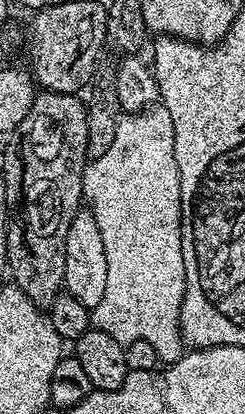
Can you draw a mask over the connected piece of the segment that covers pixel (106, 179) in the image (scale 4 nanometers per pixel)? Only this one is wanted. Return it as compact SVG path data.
M156 105L142 113L127 113L120 118L119 135L113 141L113 145L109 145L109 149L105 149L105 153L101 153L99 159L91 159L87 168L83 170L83 197L91 216L97 221L97 229L101 229L101 237L105 241L105 265L109 269L101 308L101 329L109 333L113 341L124 345L133 341L145 341L153 345L164 364L174 363L185 351L183 338L179 336L179 314L185 297L185 261L181 249L181 177L177 173L177 157L173 153L173 120L169 118L169 113L162 105Z

